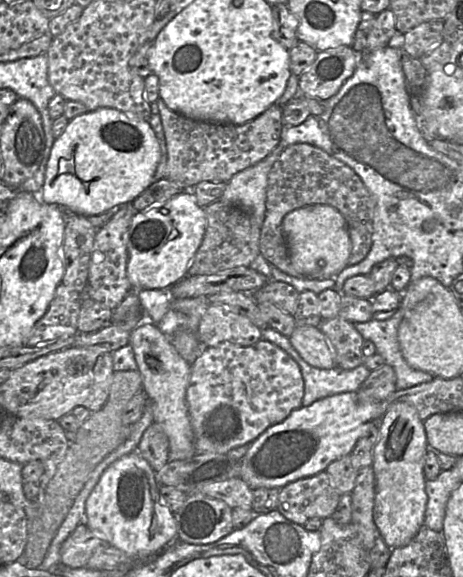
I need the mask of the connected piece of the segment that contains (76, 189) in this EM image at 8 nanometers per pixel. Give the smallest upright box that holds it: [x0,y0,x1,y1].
[40,108,160,216]

